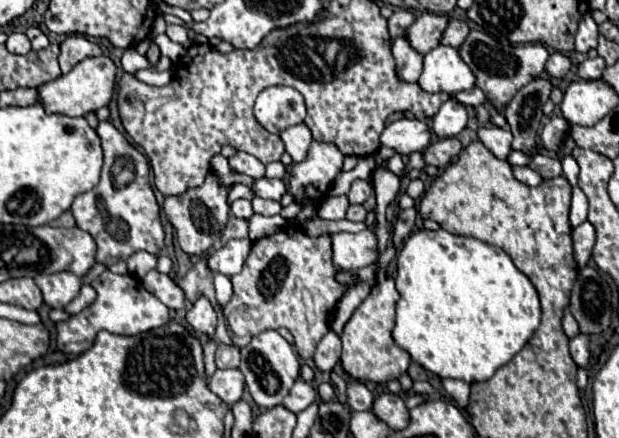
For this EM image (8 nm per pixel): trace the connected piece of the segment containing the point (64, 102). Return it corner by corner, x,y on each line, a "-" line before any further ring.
107,55
85,57
79,65
75,65
75,69
71,69
71,73
61,75
55,81
49,81
47,85
39,87
41,103
47,109
47,113
83,117
89,111
97,111
111,101
113,89
115,89
115,75
117,75
117,67
111,61
111,57
107,57

